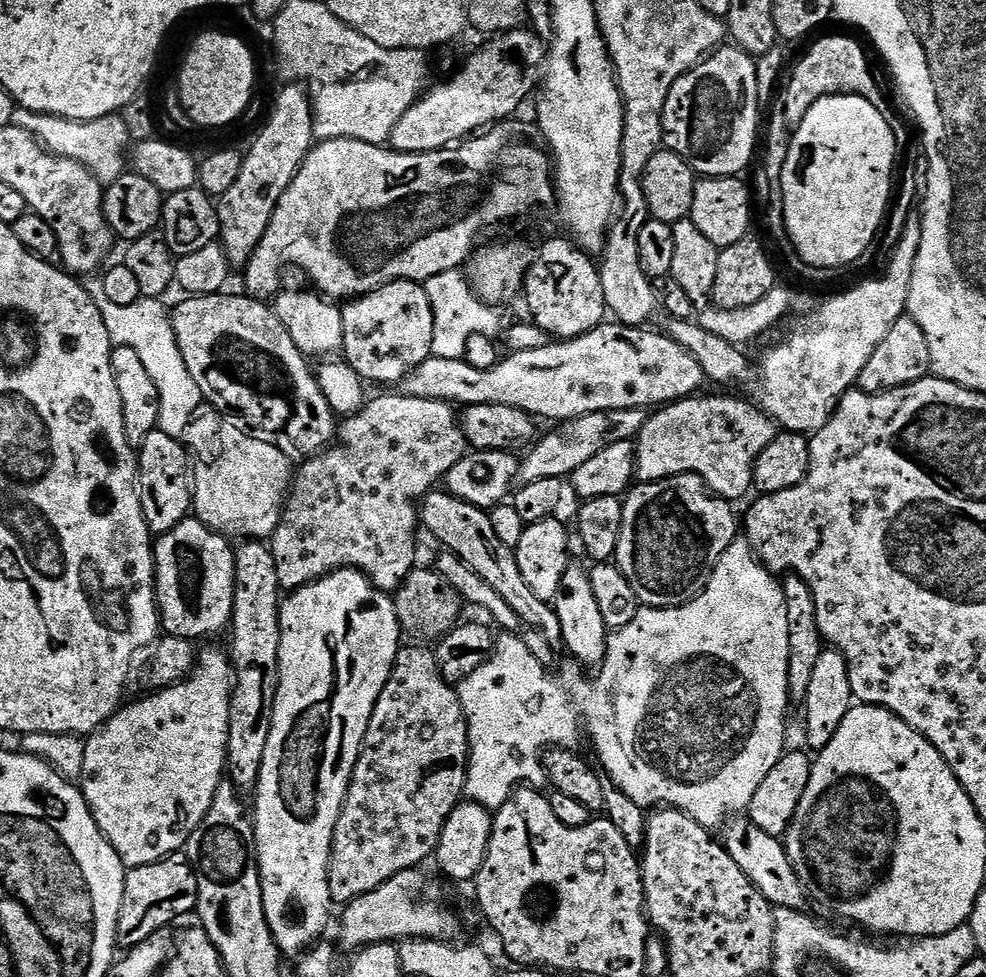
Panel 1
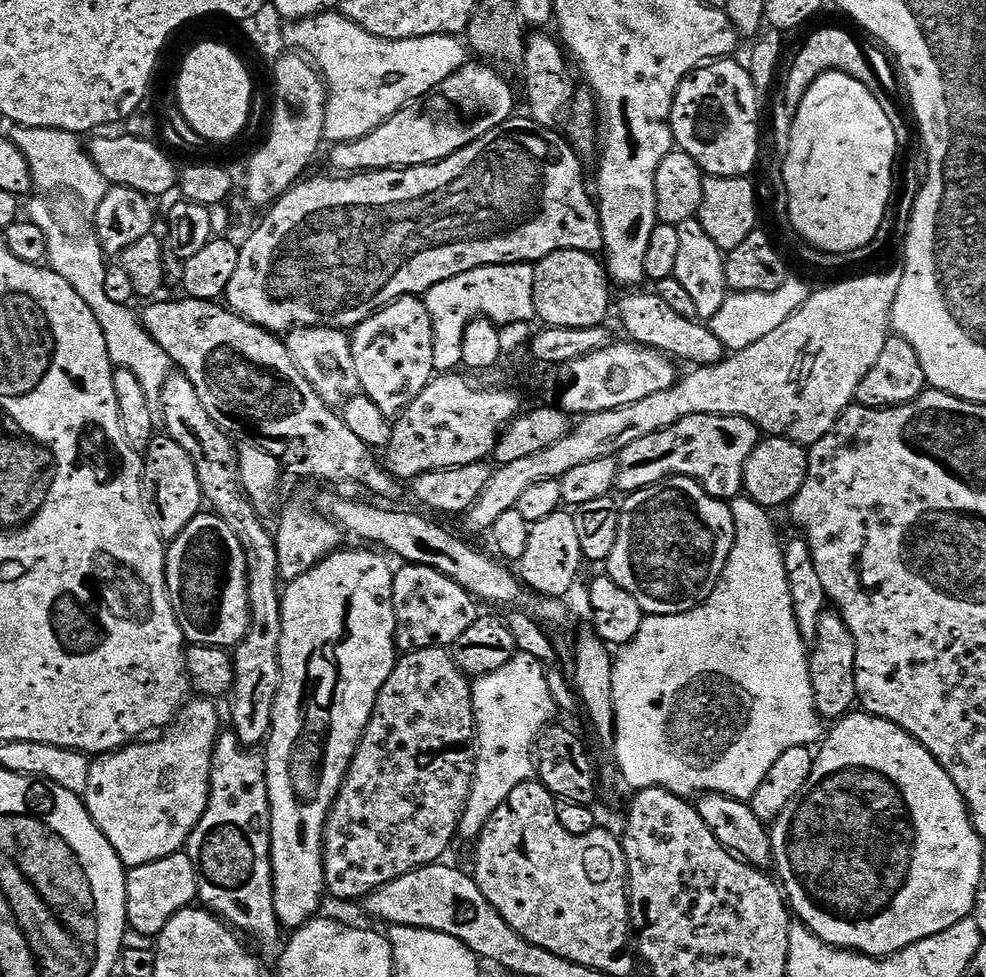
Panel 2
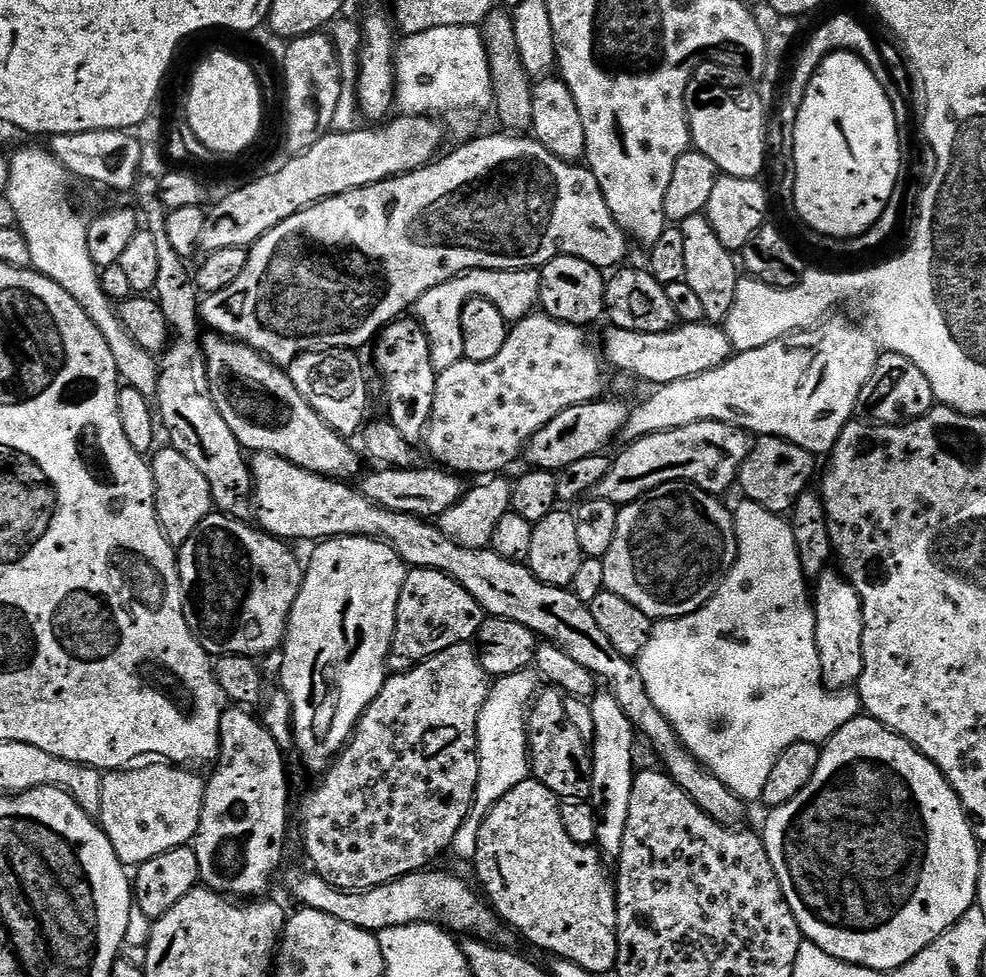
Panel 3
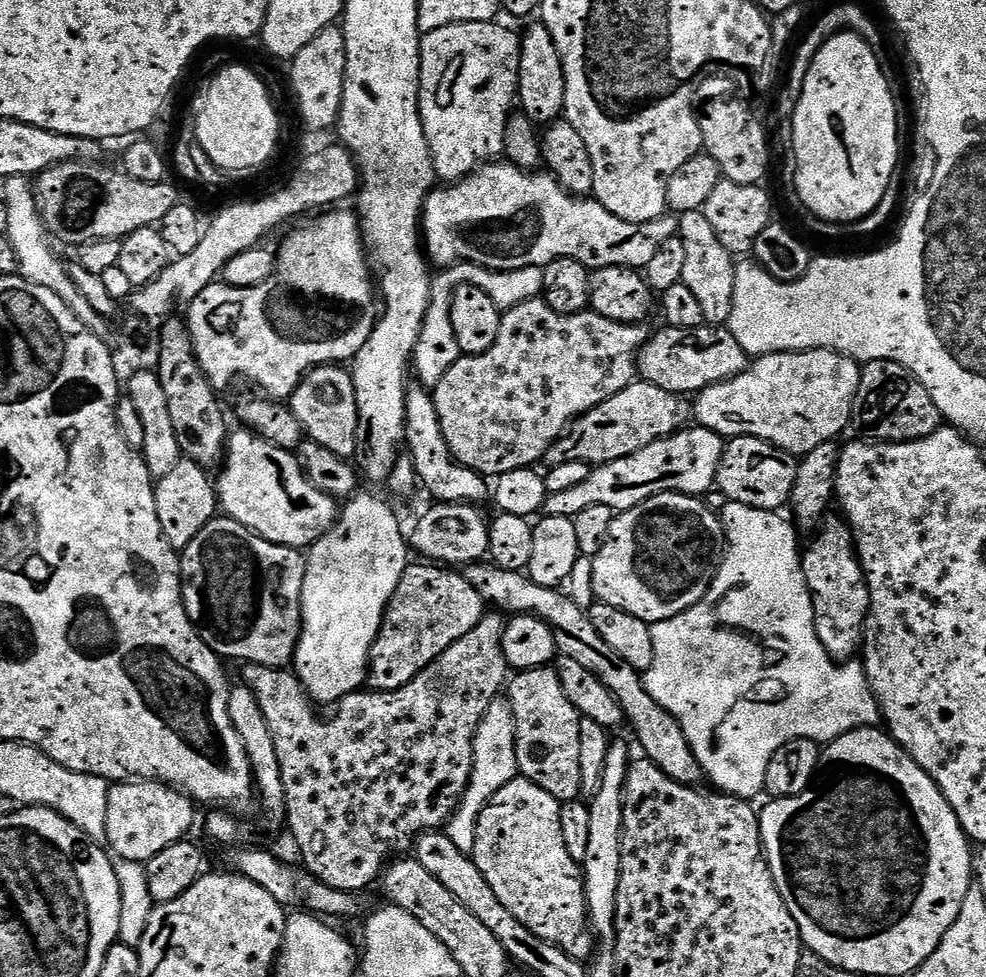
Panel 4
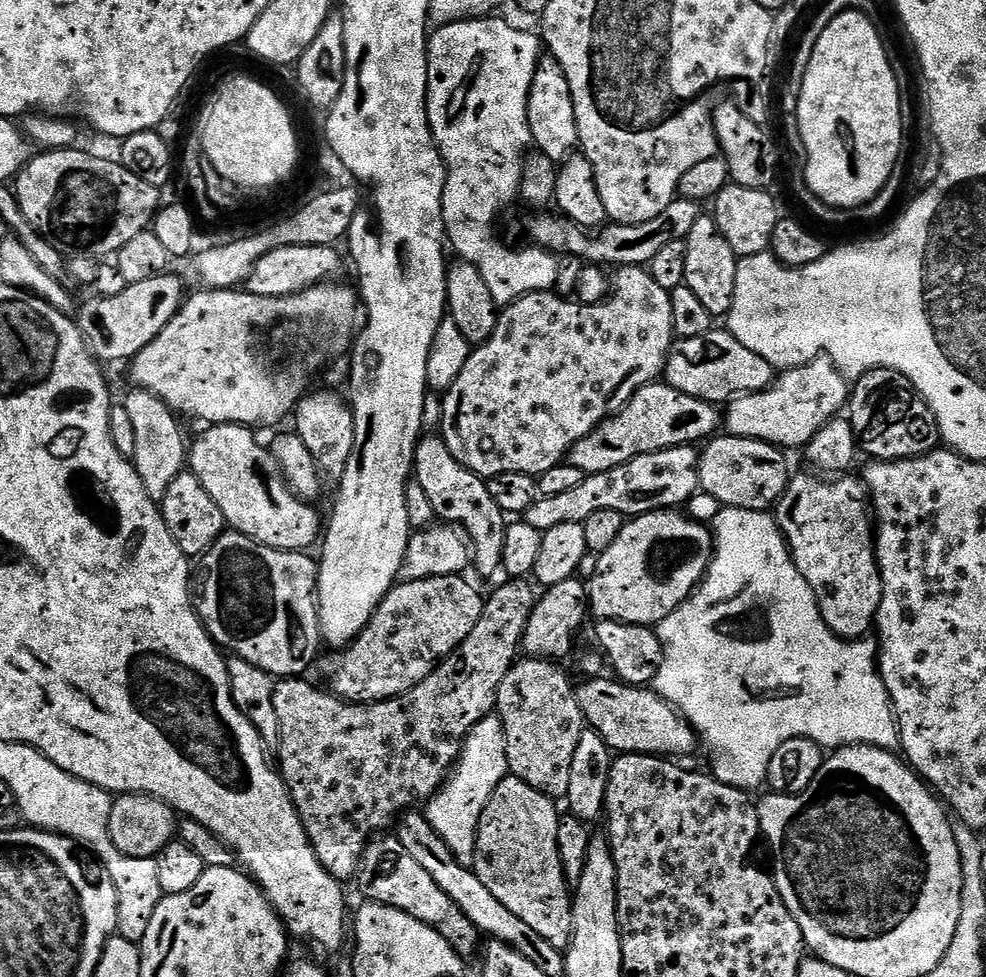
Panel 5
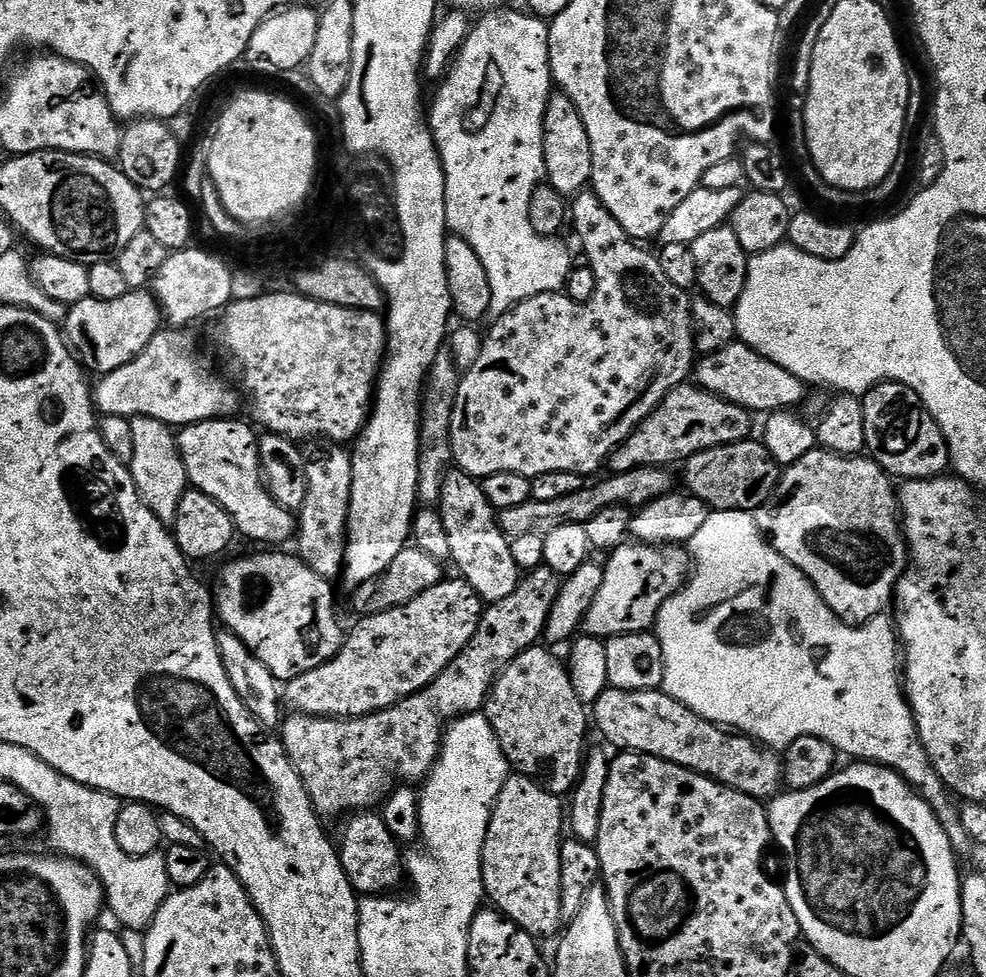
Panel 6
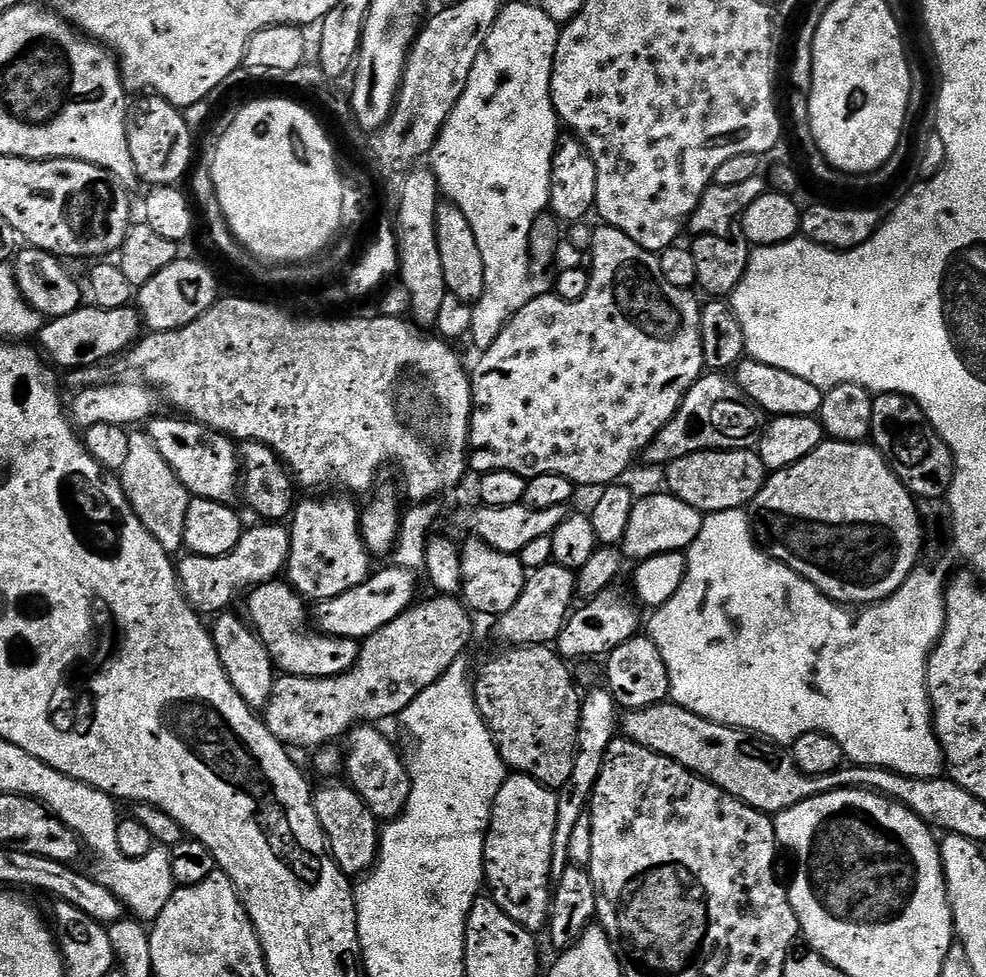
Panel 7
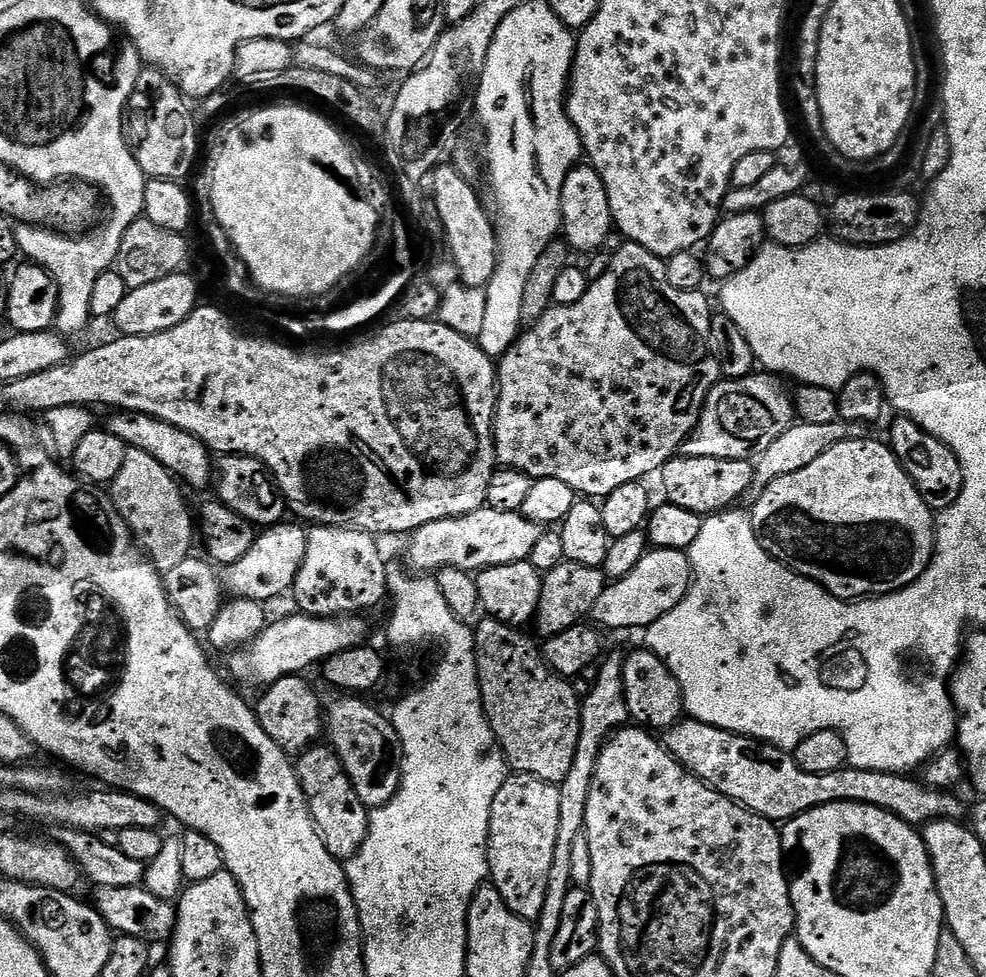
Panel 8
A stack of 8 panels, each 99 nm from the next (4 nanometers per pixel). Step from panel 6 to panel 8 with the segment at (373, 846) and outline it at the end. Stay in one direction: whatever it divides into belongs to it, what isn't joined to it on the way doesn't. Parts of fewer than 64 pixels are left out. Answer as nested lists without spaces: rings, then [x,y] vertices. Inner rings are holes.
[[[313,746],[299,753],[295,761],[296,776],[304,787],[304,797],[308,799],[308,809],[316,828],[320,831],[326,850],[336,860],[347,862],[351,856],[358,854],[362,842],[366,842],[368,817],[370,810],[358,798],[342,762],[336,757],[331,747]]]

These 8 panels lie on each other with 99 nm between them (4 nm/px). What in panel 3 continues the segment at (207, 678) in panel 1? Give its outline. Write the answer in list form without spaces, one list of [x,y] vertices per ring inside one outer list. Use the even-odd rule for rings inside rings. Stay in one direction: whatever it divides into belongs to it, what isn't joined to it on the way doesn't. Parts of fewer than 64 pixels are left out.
[[[148,762],[145,768],[129,766],[123,770],[112,770],[102,779],[102,802],[98,813],[98,823],[110,838],[114,854],[118,854],[121,864],[139,866],[166,854],[175,848],[191,845],[196,838],[198,822],[202,818],[205,777],[195,776],[195,771],[171,762]]]

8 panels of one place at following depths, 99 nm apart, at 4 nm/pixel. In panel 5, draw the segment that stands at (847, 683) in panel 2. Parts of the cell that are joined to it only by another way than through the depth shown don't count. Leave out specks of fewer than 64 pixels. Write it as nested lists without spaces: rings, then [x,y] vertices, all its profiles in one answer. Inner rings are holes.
[[[844,474],[839,478],[816,476],[793,475],[789,479],[774,509],[776,524],[784,535],[784,541],[788,543],[792,561],[798,566],[802,578],[806,578],[810,590],[814,590],[820,617],[826,626],[830,626],[832,633],[842,640],[859,640],[873,631],[884,593],[880,567],[876,561],[874,512],[870,507],[868,489],[864,487],[863,479],[856,477],[855,480],[852,474]]]

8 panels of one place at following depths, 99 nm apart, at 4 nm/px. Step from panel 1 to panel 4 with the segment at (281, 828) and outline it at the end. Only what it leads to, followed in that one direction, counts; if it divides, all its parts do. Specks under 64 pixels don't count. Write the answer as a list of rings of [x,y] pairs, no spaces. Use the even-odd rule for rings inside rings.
[[[357,494],[343,505],[336,527],[307,549],[306,559],[308,565],[302,586],[302,625],[294,657],[294,671],[313,702],[320,706],[336,706],[351,692],[361,691],[365,687],[368,659],[384,621],[384,611],[388,609],[390,598],[394,598],[394,590],[402,574],[408,569],[410,548],[405,533],[404,536],[400,533],[400,520],[395,510],[376,496]]]

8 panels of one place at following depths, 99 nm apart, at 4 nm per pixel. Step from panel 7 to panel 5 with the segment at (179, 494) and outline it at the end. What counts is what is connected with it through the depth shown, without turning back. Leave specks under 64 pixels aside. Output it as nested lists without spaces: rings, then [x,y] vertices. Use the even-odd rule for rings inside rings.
[[[133,387],[131,391],[122,400],[126,414],[130,414],[130,422],[134,425],[134,454],[130,459],[138,470],[138,478],[142,478],[142,486],[146,486],[146,494],[160,502],[170,490],[170,484],[185,471],[190,448],[186,440],[184,444],[184,432],[180,429],[181,421],[177,413],[166,406],[162,398],[150,394],[145,388]]]

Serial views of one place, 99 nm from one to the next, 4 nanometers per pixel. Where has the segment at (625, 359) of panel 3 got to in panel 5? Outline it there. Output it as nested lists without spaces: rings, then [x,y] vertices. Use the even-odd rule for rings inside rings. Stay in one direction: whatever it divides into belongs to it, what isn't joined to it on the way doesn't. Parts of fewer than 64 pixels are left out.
[[[713,330],[698,338],[677,339],[668,353],[668,364],[664,367],[663,379],[674,390],[682,394],[690,394],[690,398],[702,398],[706,402],[717,406],[727,405],[737,396],[747,396],[750,392],[764,392],[772,387],[772,381],[778,375],[777,369],[773,368],[766,358],[754,354],[754,350],[746,350],[738,338],[734,338],[727,330]]]

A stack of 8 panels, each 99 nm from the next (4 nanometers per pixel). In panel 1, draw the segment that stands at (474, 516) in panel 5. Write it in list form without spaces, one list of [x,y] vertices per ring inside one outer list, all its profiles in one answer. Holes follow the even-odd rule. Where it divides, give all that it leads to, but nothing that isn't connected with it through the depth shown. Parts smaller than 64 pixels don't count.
[[[395,280],[365,296],[349,299],[342,308],[344,346],[342,349],[347,363],[369,385],[399,385],[422,362],[432,355],[434,342],[434,310],[430,306],[427,287],[414,280]]]

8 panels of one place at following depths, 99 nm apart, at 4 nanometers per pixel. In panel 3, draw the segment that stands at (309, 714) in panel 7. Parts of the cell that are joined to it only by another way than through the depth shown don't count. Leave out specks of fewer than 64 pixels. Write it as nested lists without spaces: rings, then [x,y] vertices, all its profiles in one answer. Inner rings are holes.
[[[413,568],[405,575],[388,655],[388,671],[410,670],[426,658],[455,644],[475,641],[486,613],[454,578],[433,568]]]

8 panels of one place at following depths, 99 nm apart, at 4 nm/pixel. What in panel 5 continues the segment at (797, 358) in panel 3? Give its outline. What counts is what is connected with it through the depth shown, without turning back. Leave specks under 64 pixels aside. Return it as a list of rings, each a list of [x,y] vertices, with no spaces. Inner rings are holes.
[[[821,358],[781,371],[772,381],[772,387],[764,392],[737,396],[727,405],[728,413],[723,413],[722,424],[729,436],[764,440],[784,450],[800,450],[818,430],[822,430],[822,426],[826,426],[826,422],[845,411],[849,400],[850,384],[844,373],[831,360]]]

